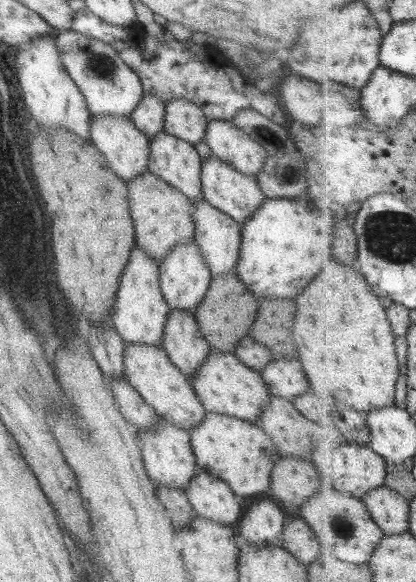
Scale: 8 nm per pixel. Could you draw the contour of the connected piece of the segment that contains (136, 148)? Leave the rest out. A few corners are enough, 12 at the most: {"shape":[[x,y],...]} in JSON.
{"shape":[[92,116],[89,140],[126,183],[147,170],[149,138],[127,116]]}

